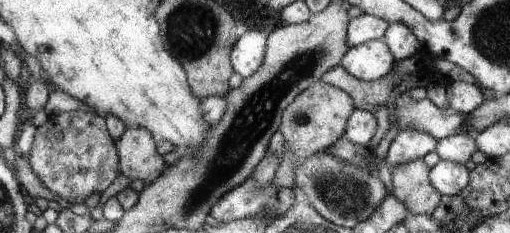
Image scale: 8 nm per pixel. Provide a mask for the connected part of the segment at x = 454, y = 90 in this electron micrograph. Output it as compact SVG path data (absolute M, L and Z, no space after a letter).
M456 81L446 86L447 97L451 109L470 114L488 98L488 95L477 83Z

